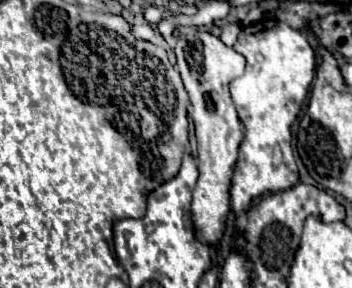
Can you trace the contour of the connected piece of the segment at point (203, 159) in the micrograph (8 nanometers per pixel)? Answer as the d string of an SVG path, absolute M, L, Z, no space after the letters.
M206 29L190 31L188 35L178 37L176 43L178 69L184 81L184 87L192 103L192 121L196 127L198 141L198 183L192 191L192 227L200 243L216 249L218 241L224 237L226 219L230 213L230 183L234 175L234 163L238 159L238 147L242 143L244 127L238 119L236 107L230 99L230 79L244 73L246 59L238 51L226 47L218 37L210 35Z

